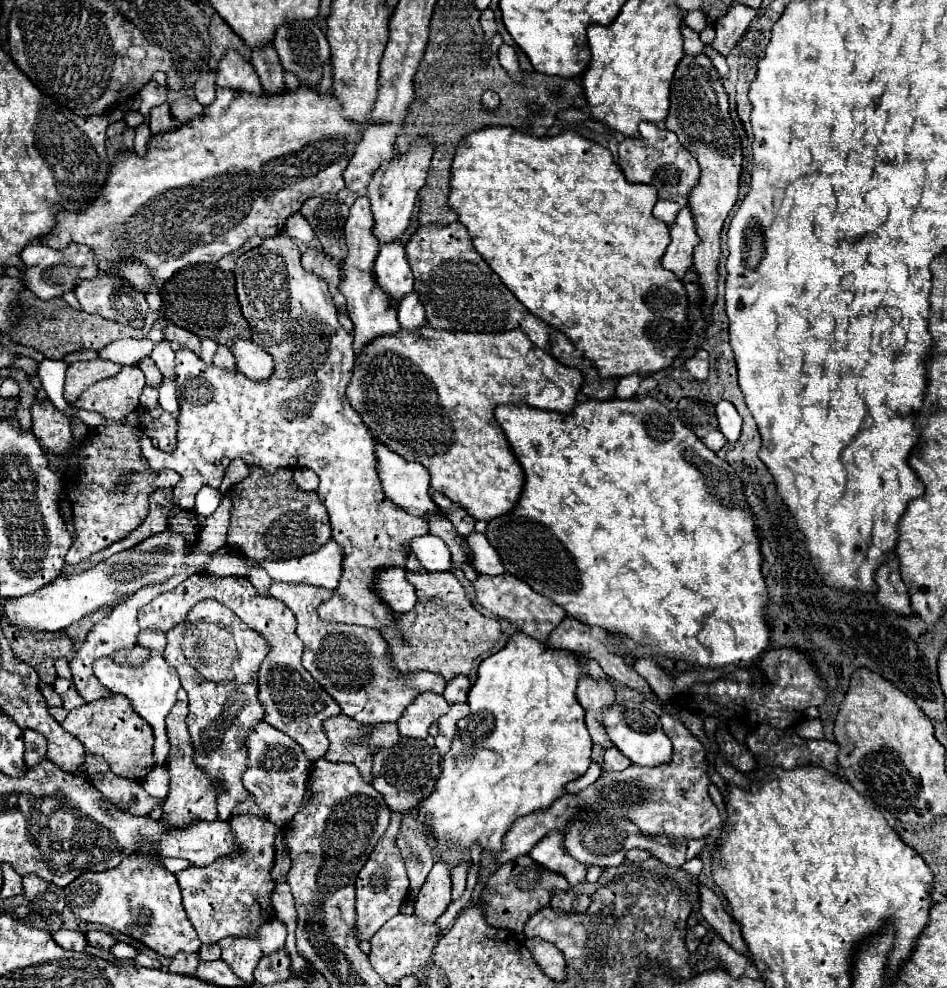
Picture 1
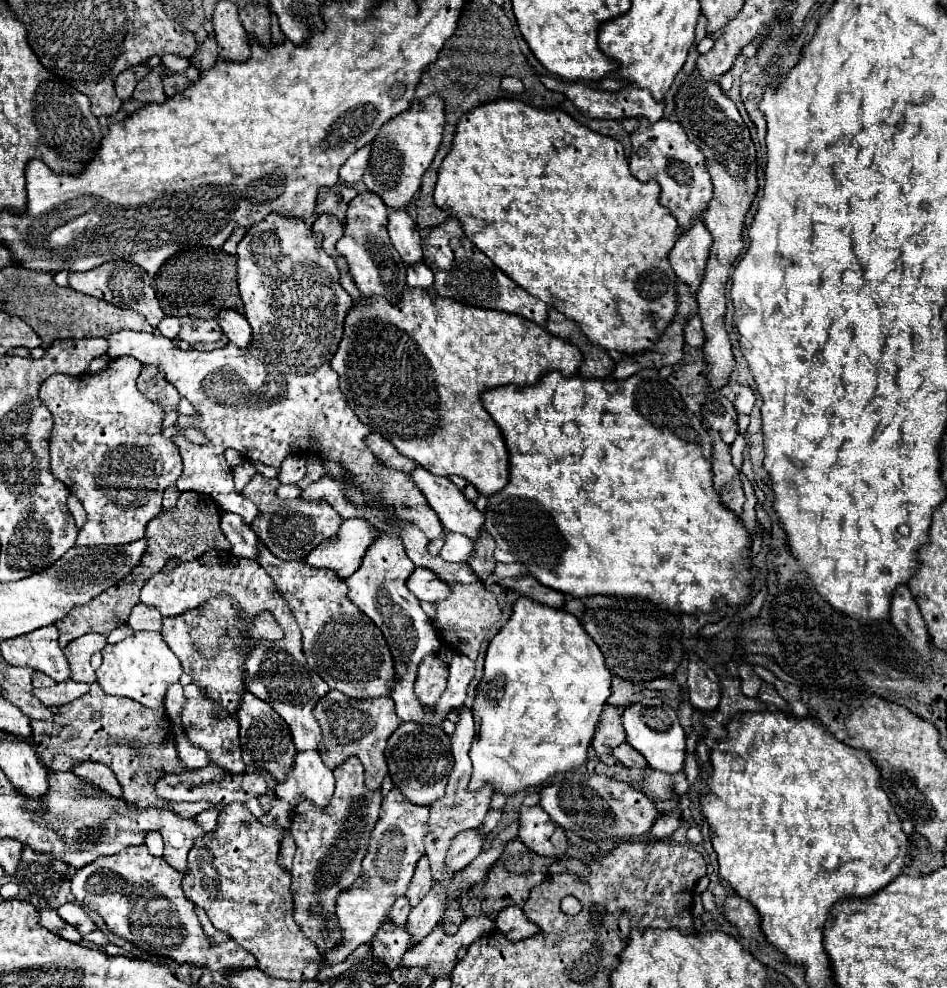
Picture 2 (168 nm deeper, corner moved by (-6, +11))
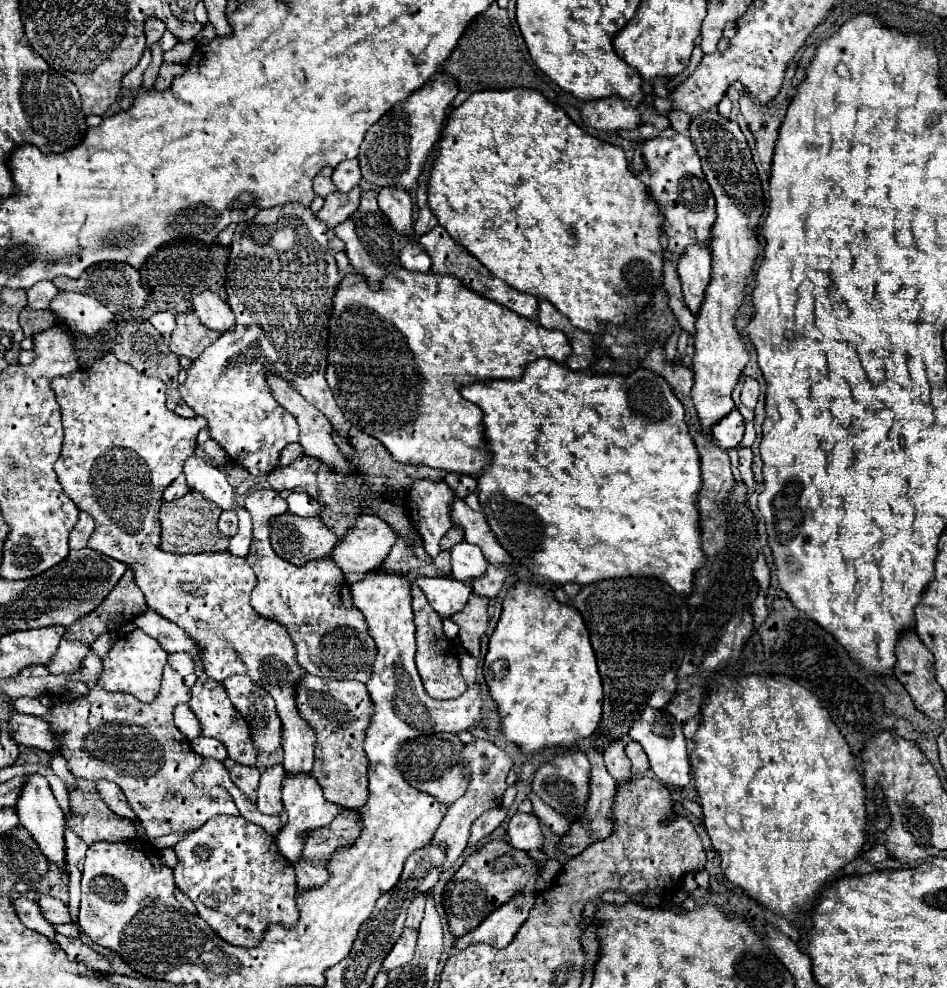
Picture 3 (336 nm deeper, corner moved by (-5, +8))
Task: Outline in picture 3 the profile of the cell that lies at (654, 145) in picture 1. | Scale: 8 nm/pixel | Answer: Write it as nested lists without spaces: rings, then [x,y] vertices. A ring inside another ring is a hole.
[[[674,128],[662,130],[656,138],[644,140],[640,144],[630,168],[660,204],[660,210],[664,214],[664,234],[668,238],[668,250],[672,254],[680,256],[684,248],[694,242],[708,244],[710,228],[716,220],[714,196],[700,170],[700,156],[696,154],[696,148],[688,136],[676,132]]]

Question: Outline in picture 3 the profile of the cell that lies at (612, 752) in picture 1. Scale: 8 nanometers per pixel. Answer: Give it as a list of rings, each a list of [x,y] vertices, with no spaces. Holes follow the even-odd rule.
[[[628,742],[626,744],[626,754],[632,762],[632,776],[644,776],[648,772],[648,756],[644,748],[638,742]]]

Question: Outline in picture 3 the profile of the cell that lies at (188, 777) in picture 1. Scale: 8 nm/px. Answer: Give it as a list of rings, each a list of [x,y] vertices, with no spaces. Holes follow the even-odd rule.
[[[198,678],[196,684],[190,688],[190,710],[194,712],[194,716],[200,722],[202,728],[202,736],[208,738],[216,738],[220,740],[226,750],[228,750],[228,758],[242,764],[242,766],[254,766],[256,764],[256,752],[250,744],[250,734],[246,730],[246,720],[242,720],[242,716],[234,710],[234,706],[230,704],[230,698],[226,696],[226,690],[222,688],[222,684],[218,684],[212,678]]]

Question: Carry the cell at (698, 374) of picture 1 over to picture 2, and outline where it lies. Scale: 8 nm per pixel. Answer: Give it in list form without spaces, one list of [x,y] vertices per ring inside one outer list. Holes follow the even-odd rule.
[[[693,315],[685,321],[685,343],[691,347],[703,347],[705,343],[705,333],[701,329],[701,319],[699,315]]]

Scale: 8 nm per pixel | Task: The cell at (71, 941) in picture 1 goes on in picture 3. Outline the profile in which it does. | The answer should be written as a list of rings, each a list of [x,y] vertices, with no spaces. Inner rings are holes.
[[[16,898],[16,900],[14,900],[14,906],[16,906],[18,916],[22,918],[22,924],[26,924],[26,928],[44,934],[46,938],[54,938],[54,936],[56,936],[54,926],[52,926],[48,920],[44,920],[44,916],[42,916],[38,904],[34,904],[34,902],[28,900],[28,898]]]

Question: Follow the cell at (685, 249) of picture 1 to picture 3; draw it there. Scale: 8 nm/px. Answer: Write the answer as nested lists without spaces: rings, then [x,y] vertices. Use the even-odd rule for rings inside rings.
[[[690,244],[690,248],[686,248],[686,252],[676,260],[684,302],[694,314],[698,314],[706,284],[710,280],[710,264],[712,258],[706,244]]]

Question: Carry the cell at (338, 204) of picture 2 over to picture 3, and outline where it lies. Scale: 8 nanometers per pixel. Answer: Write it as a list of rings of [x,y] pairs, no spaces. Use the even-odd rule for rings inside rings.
[[[324,168],[316,178],[314,178],[314,192],[318,194],[318,196],[328,196],[328,194],[332,194],[332,192],[336,192],[338,188],[334,186],[334,182],[332,182],[332,178],[330,178],[330,168]]]

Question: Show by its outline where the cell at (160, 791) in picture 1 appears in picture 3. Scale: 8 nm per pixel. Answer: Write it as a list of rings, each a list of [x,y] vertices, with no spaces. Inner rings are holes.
[[[204,736],[192,738],[190,746],[202,758],[212,758],[212,760],[218,760],[218,762],[226,760],[226,748],[218,740],[214,740],[214,738],[204,738]]]

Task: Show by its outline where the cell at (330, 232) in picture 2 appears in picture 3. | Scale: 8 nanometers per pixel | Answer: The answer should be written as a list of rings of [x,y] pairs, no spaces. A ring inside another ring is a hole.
[[[354,188],[348,194],[338,194],[338,196],[326,196],[324,198],[324,206],[316,214],[316,218],[328,226],[328,244],[330,244],[332,252],[342,252],[344,250],[344,244],[336,238],[334,228],[338,224],[342,224],[344,220],[348,220],[356,212],[358,204],[360,204],[360,188]]]

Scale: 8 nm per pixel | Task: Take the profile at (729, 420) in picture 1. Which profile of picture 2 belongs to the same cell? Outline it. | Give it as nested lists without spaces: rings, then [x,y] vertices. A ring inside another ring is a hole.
[[[733,383],[731,385],[731,391],[735,393],[735,409],[737,413],[751,413],[753,405],[755,405],[755,395],[751,391],[751,387],[747,385],[739,385],[739,383]]]

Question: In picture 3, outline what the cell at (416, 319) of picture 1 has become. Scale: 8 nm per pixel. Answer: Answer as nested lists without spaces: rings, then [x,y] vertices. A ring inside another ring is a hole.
[[[416,242],[404,244],[400,252],[400,264],[410,272],[430,272],[430,256],[426,256],[426,252],[422,252],[422,248],[418,248]]]

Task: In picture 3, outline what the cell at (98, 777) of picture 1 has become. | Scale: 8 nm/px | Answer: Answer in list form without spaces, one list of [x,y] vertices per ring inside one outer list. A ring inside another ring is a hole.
[[[226,760],[226,770],[230,772],[232,782],[248,796],[248,800],[254,802],[256,800],[256,786],[258,786],[260,772],[256,768],[250,768],[250,766],[234,764],[232,760]]]

